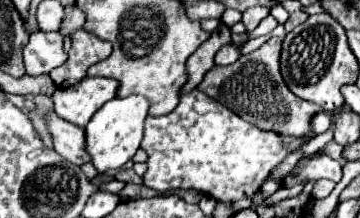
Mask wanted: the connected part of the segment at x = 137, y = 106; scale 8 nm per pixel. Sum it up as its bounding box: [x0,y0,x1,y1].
[86,95,150,173]

